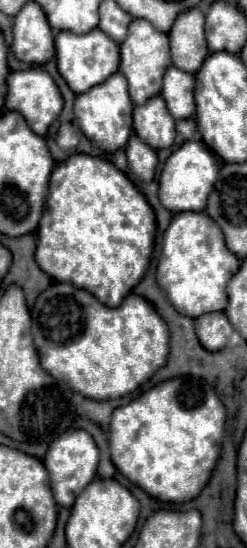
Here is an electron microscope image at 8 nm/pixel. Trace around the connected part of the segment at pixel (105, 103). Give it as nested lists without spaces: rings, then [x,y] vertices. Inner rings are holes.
[[[121,71],[113,73],[105,83],[89,89],[87,93],[77,95],[73,111],[75,111],[75,117],[77,117],[79,129],[101,151],[117,151],[117,149],[125,147],[125,143],[129,141],[129,135],[133,133],[133,127],[131,127],[133,125],[131,123],[133,103],[129,99],[127,83],[125,83],[125,77],[121,75]]]

